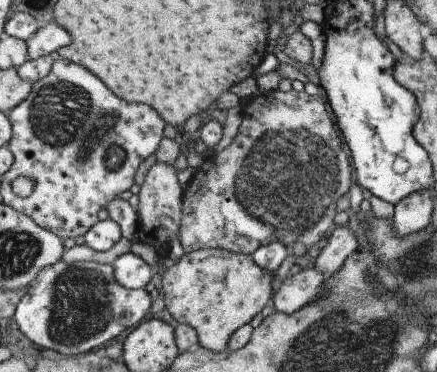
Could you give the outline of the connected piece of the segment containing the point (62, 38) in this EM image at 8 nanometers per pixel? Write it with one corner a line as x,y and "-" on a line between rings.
49,22
39,27
37,32
33,32
33,35
25,41
27,61
49,56
67,44
69,44
69,34
57,24

